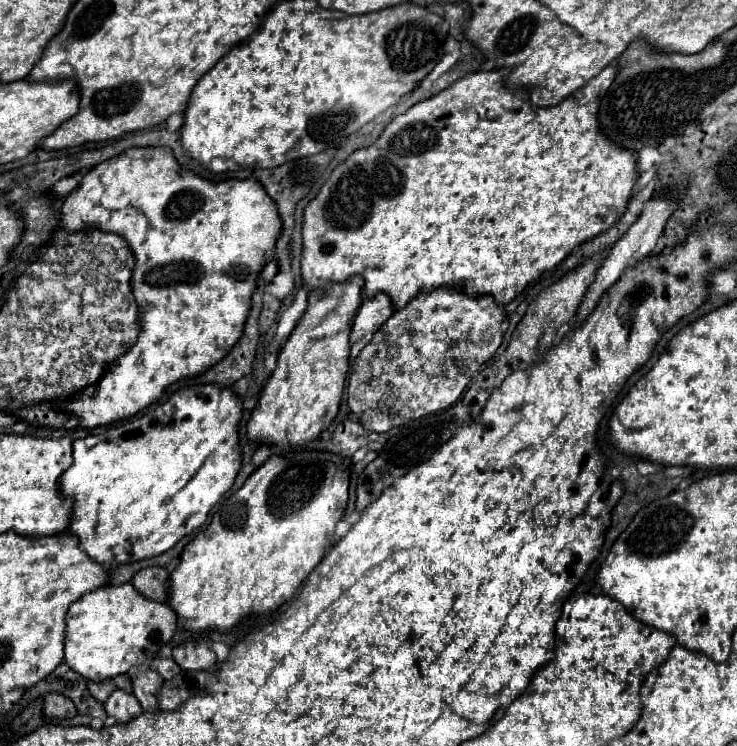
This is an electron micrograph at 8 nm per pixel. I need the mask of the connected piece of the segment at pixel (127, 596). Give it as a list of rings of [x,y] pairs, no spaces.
[[[130,584],[100,586],[70,604],[66,614],[64,662],[80,676],[102,682],[152,660],[176,632],[176,614],[160,602],[138,596]]]

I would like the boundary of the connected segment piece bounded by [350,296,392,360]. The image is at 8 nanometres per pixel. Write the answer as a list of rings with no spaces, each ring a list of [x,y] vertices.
[[[374,296],[372,300],[364,300],[356,312],[354,326],[350,332],[350,360],[372,340],[374,332],[392,316],[392,304],[388,304],[388,296]]]

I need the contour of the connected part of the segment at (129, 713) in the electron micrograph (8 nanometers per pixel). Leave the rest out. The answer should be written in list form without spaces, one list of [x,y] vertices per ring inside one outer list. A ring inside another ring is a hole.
[[[114,690],[112,696],[104,702],[106,714],[116,718],[118,724],[126,724],[142,714],[140,702],[134,698],[134,694],[128,694],[124,690]]]

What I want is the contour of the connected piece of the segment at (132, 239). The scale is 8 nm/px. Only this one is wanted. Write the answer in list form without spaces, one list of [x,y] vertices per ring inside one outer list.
[[[130,148],[94,166],[82,178],[82,184],[64,198],[58,226],[68,232],[98,226],[102,232],[118,234],[128,242],[136,258],[130,280],[140,324],[136,344],[124,352],[98,382],[70,398],[50,402],[54,410],[76,416],[78,428],[92,430],[132,418],[158,400],[174,382],[200,376],[216,364],[216,360],[224,358],[224,352],[240,338],[256,278],[262,266],[274,258],[274,242],[282,224],[276,204],[272,204],[272,198],[260,188],[258,180],[224,180],[214,184],[182,170],[168,148]]]

